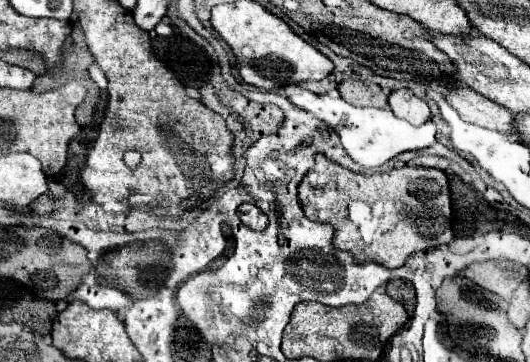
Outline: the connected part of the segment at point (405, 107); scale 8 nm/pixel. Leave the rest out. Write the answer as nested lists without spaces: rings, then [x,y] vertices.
[[[398,89],[388,97],[390,109],[396,117],[406,119],[412,125],[422,125],[430,119],[428,103],[418,99],[410,89]]]

